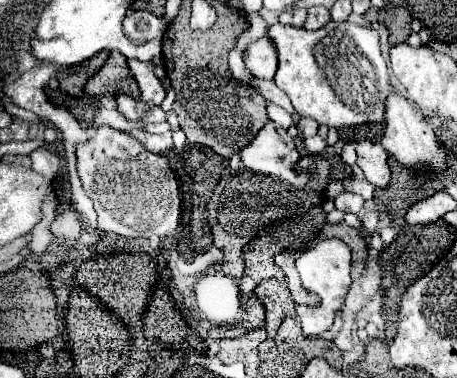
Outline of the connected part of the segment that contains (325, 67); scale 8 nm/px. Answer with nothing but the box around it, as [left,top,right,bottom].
[268,22,390,128]

